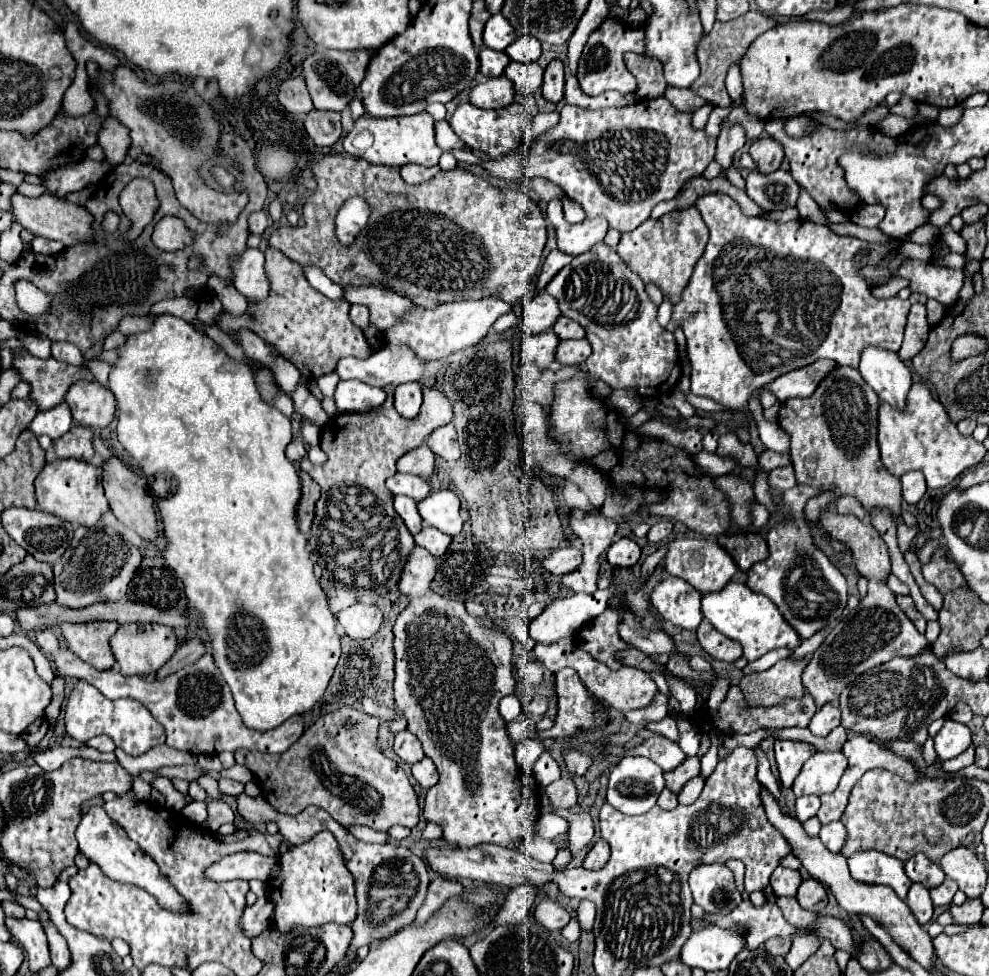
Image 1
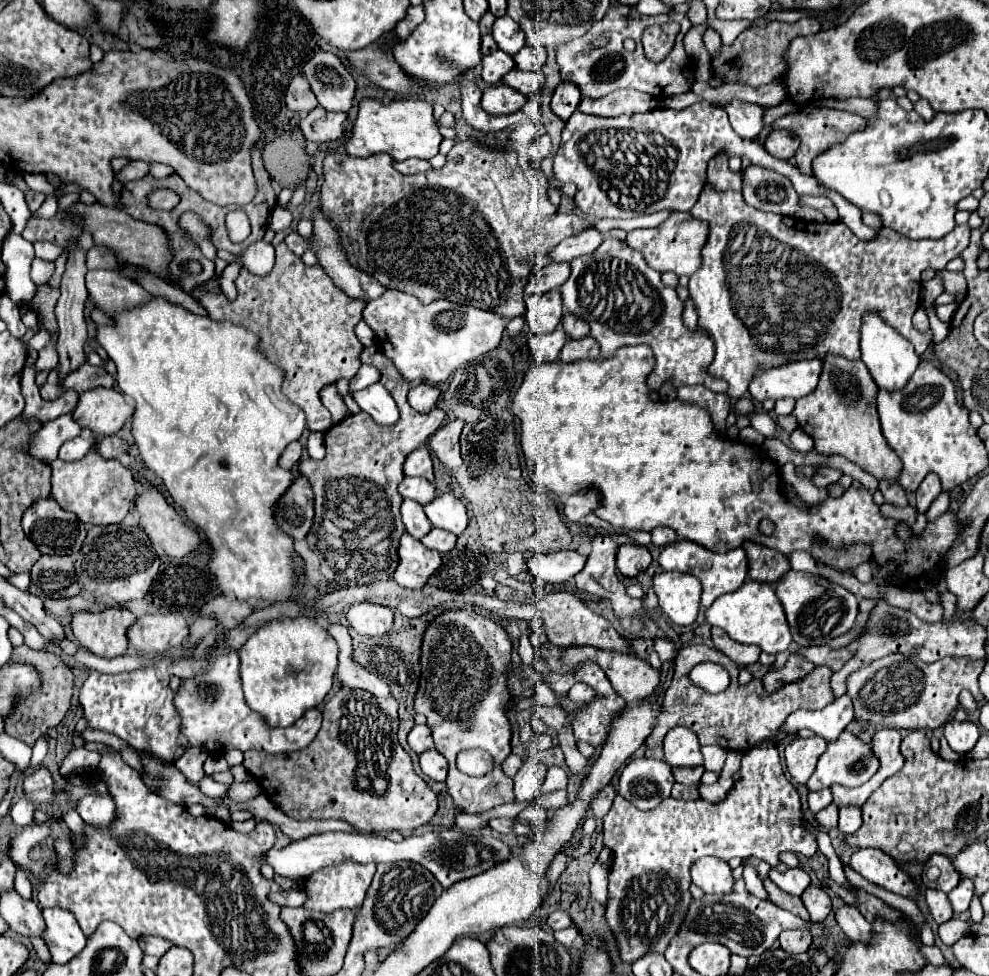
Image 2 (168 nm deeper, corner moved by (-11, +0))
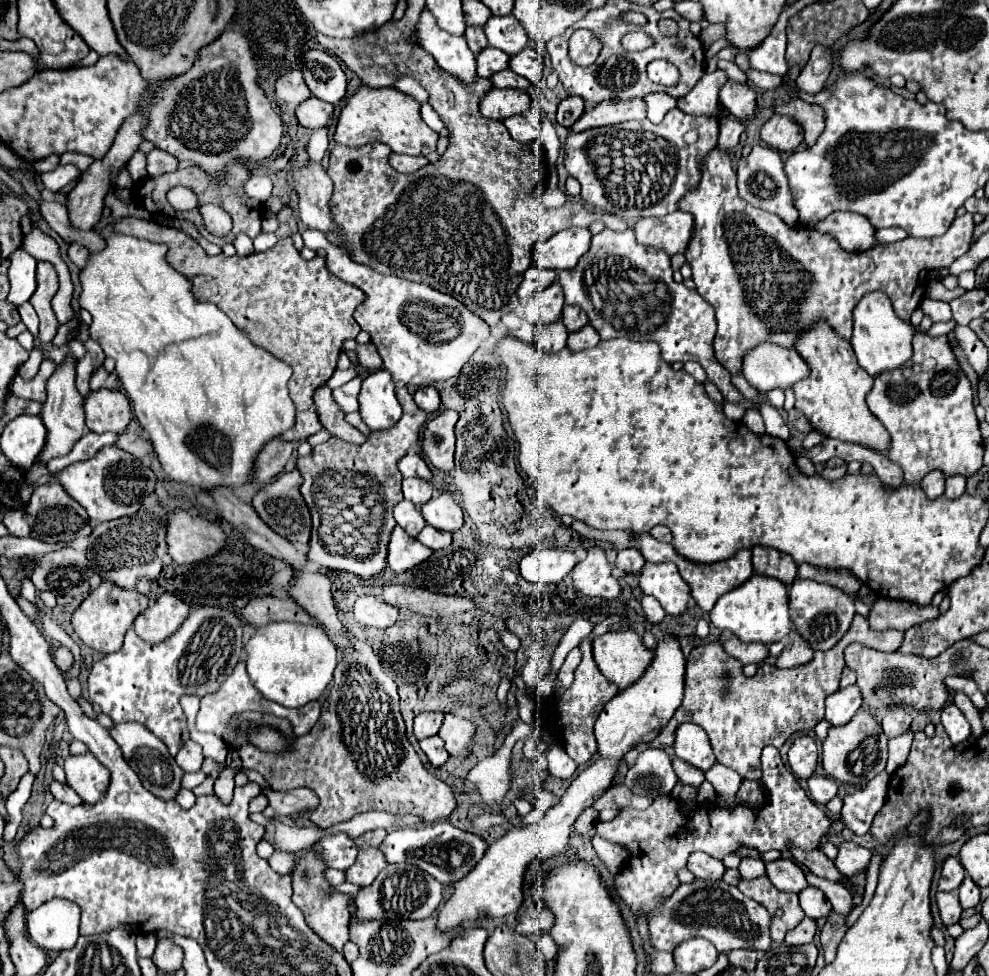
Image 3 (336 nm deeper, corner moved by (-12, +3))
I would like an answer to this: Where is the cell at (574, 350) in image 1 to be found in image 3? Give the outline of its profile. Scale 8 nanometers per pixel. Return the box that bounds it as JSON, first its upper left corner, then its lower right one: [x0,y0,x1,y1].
[568,324,600,352]

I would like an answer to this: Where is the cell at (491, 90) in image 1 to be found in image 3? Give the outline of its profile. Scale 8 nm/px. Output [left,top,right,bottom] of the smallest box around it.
[480,88,530,120]

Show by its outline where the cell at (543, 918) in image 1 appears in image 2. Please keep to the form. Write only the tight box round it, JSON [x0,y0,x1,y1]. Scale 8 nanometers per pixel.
[547,911,573,929]

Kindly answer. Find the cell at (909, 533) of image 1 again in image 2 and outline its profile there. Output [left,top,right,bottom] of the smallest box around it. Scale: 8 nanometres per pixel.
[927,491,949,521]

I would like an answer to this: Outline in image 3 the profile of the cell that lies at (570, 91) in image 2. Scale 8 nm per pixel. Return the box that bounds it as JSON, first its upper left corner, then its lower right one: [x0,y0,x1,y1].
[556,96,584,128]

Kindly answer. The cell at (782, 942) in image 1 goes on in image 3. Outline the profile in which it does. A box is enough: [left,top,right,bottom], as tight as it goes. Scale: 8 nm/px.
[784,918,816,946]

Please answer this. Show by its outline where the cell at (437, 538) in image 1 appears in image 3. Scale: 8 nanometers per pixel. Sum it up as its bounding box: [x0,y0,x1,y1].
[416,526,452,550]

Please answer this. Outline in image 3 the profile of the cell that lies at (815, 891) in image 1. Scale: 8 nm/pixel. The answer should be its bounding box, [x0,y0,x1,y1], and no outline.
[800,886,832,920]

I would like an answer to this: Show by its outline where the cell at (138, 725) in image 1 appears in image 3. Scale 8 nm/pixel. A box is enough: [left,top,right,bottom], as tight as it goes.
[88,606,244,756]

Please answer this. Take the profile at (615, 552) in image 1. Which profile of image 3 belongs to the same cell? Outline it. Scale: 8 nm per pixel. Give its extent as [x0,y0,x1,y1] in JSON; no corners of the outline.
[616,548,644,574]

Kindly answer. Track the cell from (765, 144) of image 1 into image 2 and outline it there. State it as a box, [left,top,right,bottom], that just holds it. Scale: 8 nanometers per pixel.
[765,131,799,159]

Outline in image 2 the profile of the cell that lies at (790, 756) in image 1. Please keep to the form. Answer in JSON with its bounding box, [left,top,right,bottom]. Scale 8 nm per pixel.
[785,735,827,783]

